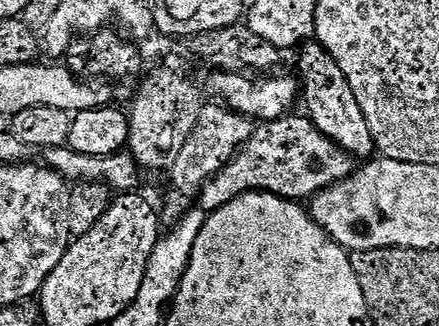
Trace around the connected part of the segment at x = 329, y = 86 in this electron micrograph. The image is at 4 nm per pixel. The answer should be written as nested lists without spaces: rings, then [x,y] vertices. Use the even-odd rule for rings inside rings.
[[[309,42],[304,45],[300,49],[301,57],[297,60],[297,68],[299,71],[301,71],[301,76],[299,75],[299,92],[300,95],[303,97],[303,104],[305,100],[305,108],[307,111],[309,111],[309,116],[311,119],[313,119],[313,124],[315,127],[318,128],[319,131],[322,132],[323,135],[326,136],[327,139],[330,140],[333,144],[338,144],[339,147],[342,148],[345,152],[350,152],[353,156],[365,156],[361,158],[369,158],[374,155],[375,152],[375,145],[373,143],[373,135],[371,134],[371,130],[367,126],[367,122],[363,119],[361,116],[361,111],[357,109],[357,103],[355,102],[355,98],[353,97],[353,92],[349,88],[349,83],[347,82],[347,78],[343,74],[343,70],[339,70],[339,66],[330,58],[329,52],[327,49],[324,48],[322,44],[316,43],[316,42]]]

